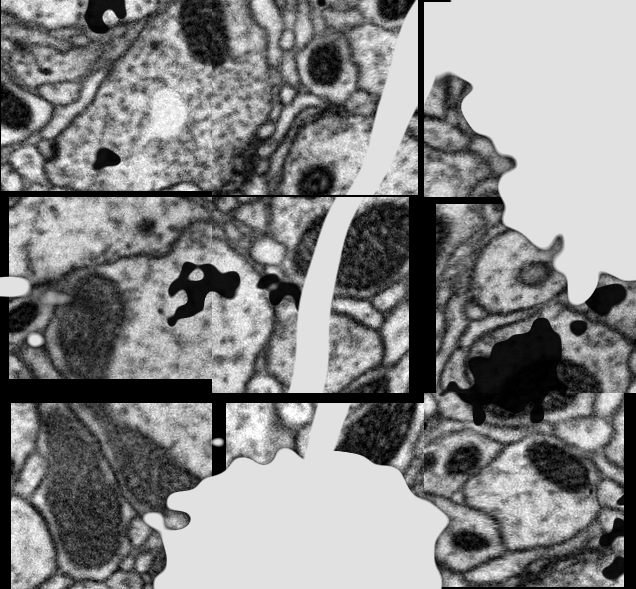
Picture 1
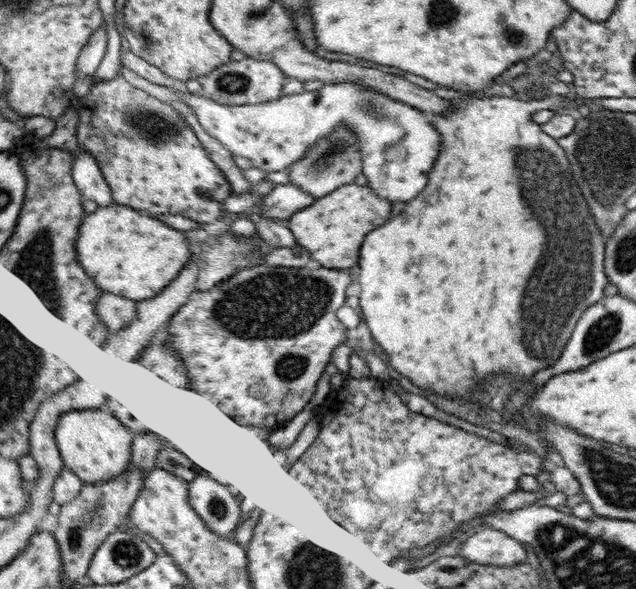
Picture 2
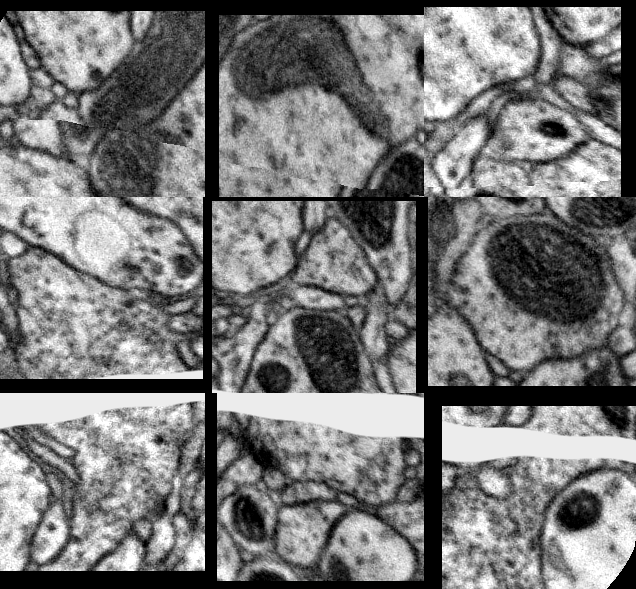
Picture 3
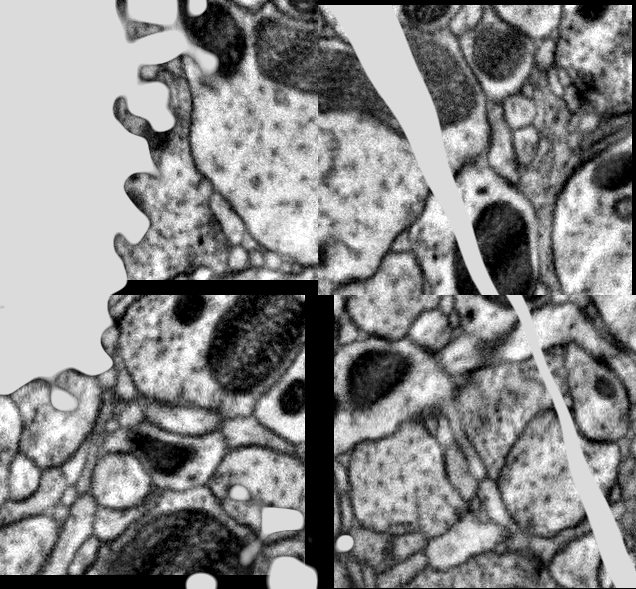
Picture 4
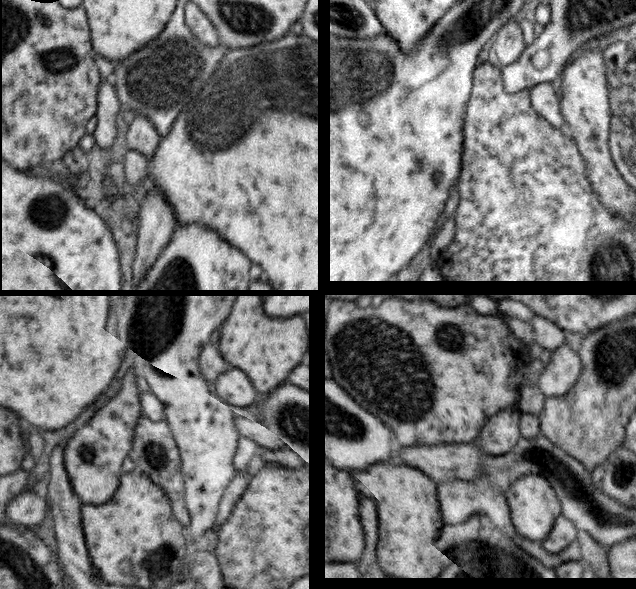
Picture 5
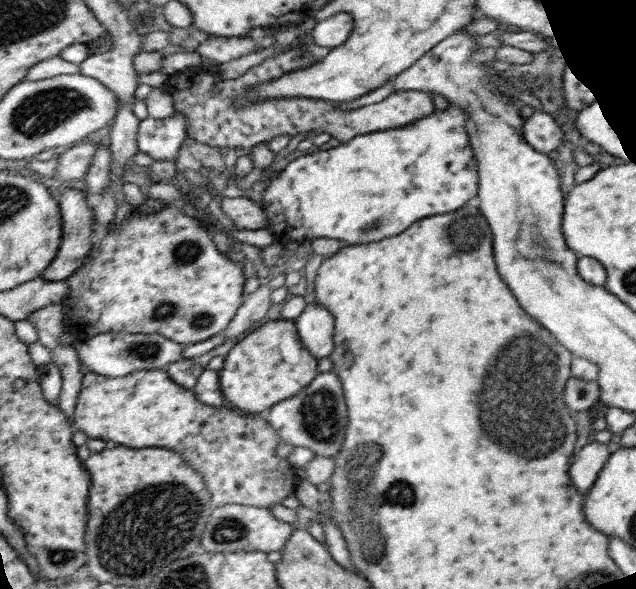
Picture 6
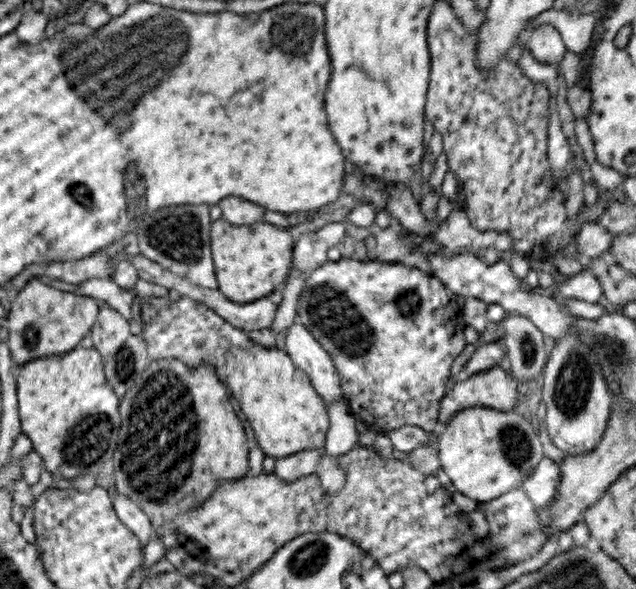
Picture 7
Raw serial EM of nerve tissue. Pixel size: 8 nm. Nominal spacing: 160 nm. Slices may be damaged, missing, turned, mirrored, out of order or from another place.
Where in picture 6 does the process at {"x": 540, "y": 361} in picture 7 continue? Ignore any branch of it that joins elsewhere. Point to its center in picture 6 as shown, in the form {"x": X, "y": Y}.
{"x": 75, "y": 164}

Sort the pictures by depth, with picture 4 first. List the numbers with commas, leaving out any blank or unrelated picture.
4, 5, 2, 1, 3, 7, 6

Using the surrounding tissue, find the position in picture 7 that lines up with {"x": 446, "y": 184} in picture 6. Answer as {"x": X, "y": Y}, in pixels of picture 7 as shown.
{"x": 343, "y": 28}

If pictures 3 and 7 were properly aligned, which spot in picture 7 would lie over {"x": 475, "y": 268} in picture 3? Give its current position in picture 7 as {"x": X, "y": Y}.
{"x": 191, "y": 371}

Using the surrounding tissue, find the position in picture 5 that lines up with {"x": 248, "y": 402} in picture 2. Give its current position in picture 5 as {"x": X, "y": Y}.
{"x": 499, "y": 376}

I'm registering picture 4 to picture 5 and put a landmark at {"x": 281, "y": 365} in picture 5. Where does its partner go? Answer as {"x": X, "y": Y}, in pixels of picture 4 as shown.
{"x": 369, "y": 325}

